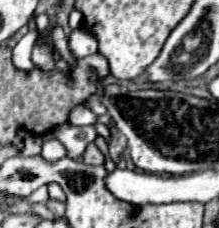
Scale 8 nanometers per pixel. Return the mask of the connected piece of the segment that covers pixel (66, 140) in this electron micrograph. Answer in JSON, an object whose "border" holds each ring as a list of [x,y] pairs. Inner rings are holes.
{"border":[[[61,123],[61,127],[53,129],[55,139],[65,147],[67,157],[71,159],[81,159],[87,145],[95,143],[97,139],[97,131],[95,127],[75,127],[71,123]]]}

